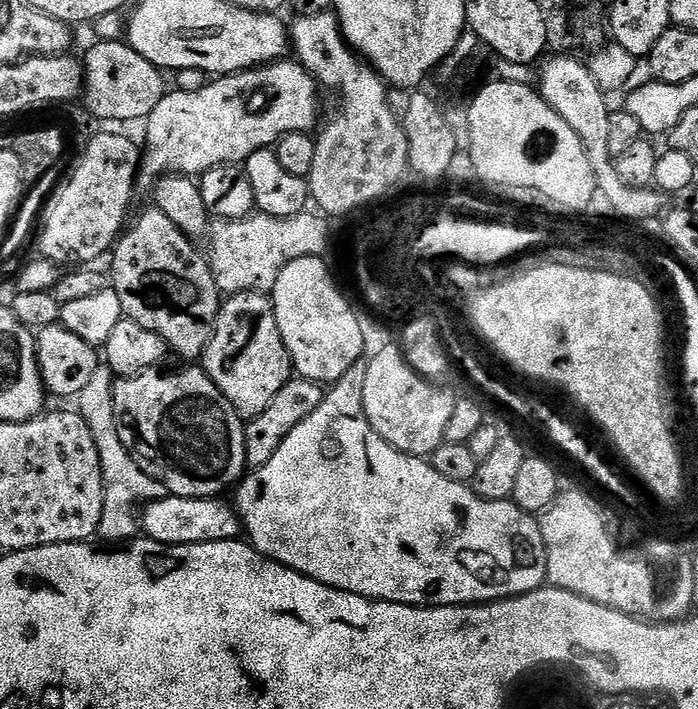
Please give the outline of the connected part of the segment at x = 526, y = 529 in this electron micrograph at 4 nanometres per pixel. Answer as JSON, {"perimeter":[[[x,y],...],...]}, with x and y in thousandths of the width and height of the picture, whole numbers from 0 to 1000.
{"perimeter":[[[521,511],[501,516],[501,522],[496,522],[496,528],[490,528],[490,533],[474,543],[473,556],[466,557],[464,567],[456,573],[456,578],[444,584],[438,595],[427,595],[427,601],[421,601],[415,612],[410,612],[398,635],[393,635],[393,646],[387,646],[381,657],[357,664],[338,684],[335,715],[344,726],[354,766],[385,790],[397,790],[400,795],[420,801],[446,818],[454,818],[491,835],[521,841],[526,846],[646,858],[672,852],[702,852],[708,846],[729,846],[732,841],[752,841],[756,835],[768,834],[785,817],[785,788],[772,732],[766,726],[749,722],[734,705],[691,702],[676,693],[672,684],[633,674],[633,669],[628,669],[628,663],[622,663],[612,647],[570,638],[564,629],[549,625],[544,616],[534,611],[527,594],[516,590],[521,585],[521,540],[526,520],[527,515]]]}

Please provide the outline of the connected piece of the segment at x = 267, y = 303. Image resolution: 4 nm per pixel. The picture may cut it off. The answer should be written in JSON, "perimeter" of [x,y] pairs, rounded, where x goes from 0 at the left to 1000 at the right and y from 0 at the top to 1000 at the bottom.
{"perimeter":[[[335,413],[317,427],[307,477],[295,488],[289,518],[351,594],[362,592],[393,567],[398,550],[420,535],[421,520],[393,449],[390,425],[380,413]]]}

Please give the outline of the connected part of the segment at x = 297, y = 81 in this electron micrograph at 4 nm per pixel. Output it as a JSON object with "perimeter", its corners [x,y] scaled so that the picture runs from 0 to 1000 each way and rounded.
{"perimeter":[[[418,82],[395,85],[391,90],[375,90],[370,96],[354,96],[351,102],[335,102],[331,107],[317,107],[294,117],[289,127],[242,128],[232,138],[232,144],[221,150],[205,176],[208,192],[198,238],[199,264],[216,267],[232,248],[287,251],[315,231],[348,233],[358,223],[358,217],[372,209],[390,209],[410,189],[446,188],[458,164],[457,134],[460,131],[451,110]]]}

